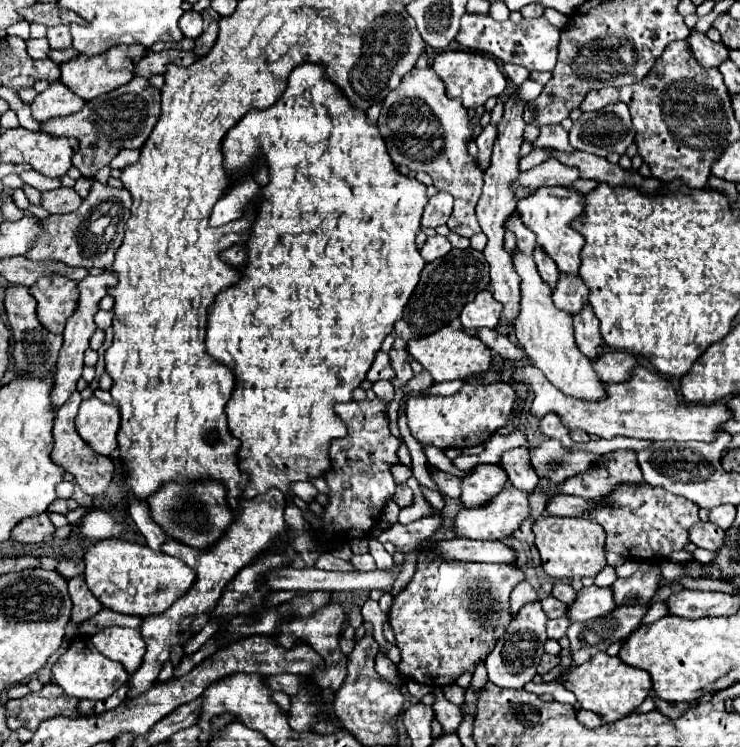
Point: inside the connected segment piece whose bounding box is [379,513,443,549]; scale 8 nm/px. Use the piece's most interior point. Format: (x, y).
(411, 535)

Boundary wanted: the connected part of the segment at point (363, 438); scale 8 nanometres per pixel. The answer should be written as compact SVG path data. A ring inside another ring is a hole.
M379 399L347 401L335 407L337 415L347 415L347 437L331 441L329 457L333 463L331 469L323 475L329 487L329 503L319 515L321 531L317 533L317 539L321 539L321 543L325 545L341 539L333 537L333 533L345 533L347 541L361 539L379 521L383 505L395 493L395 481L389 473L389 465L397 461L399 439L393 437L389 431L389 423L383 417L385 409L387 407Z

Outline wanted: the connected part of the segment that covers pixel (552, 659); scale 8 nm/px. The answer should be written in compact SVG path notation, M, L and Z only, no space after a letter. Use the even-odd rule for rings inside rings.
M545 653L545 655L541 657L541 663L539 663L539 667L537 667L537 673L539 673L539 675L545 675L545 673L551 671L555 665L559 665L559 655L549 655L549 653Z

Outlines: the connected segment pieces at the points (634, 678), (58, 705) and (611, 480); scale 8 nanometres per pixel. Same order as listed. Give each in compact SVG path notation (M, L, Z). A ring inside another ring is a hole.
M603 651L591 657L587 663L569 667L563 677L563 687L575 693L577 701L581 703L581 709L597 713L607 723L617 721L635 711L651 693L651 677L647 671L633 669L625 665L619 657L611 657Z
M43 685L41 691L29 693L23 699L7 701L7 727L19 729L25 725L29 731L37 731L39 723L51 717L79 717L77 699L65 695L61 687Z
M633 449L611 451L611 457L603 457L585 473L565 479L559 491L585 499L601 499L609 495L617 483L641 483L641 469L637 465L637 453Z

